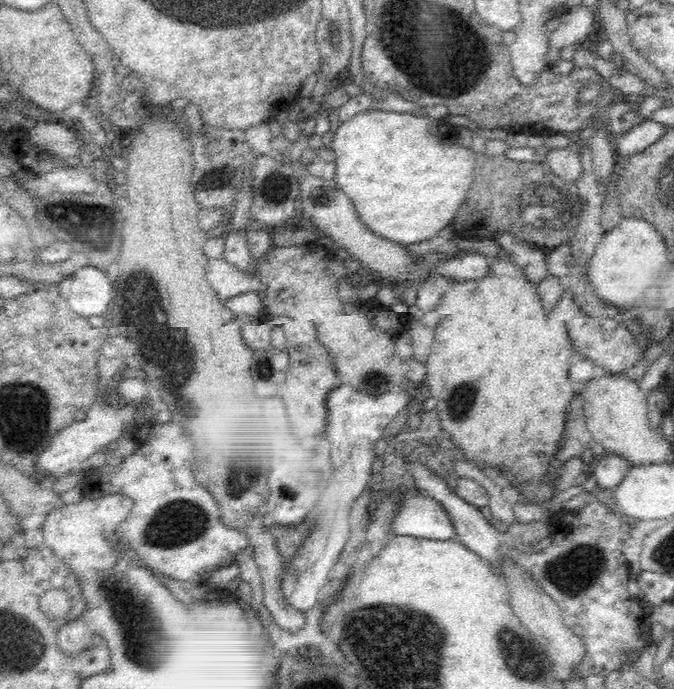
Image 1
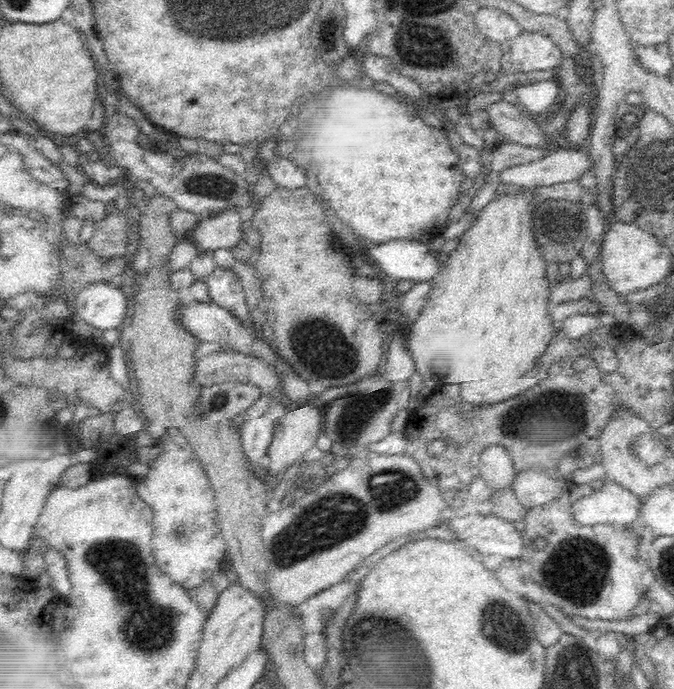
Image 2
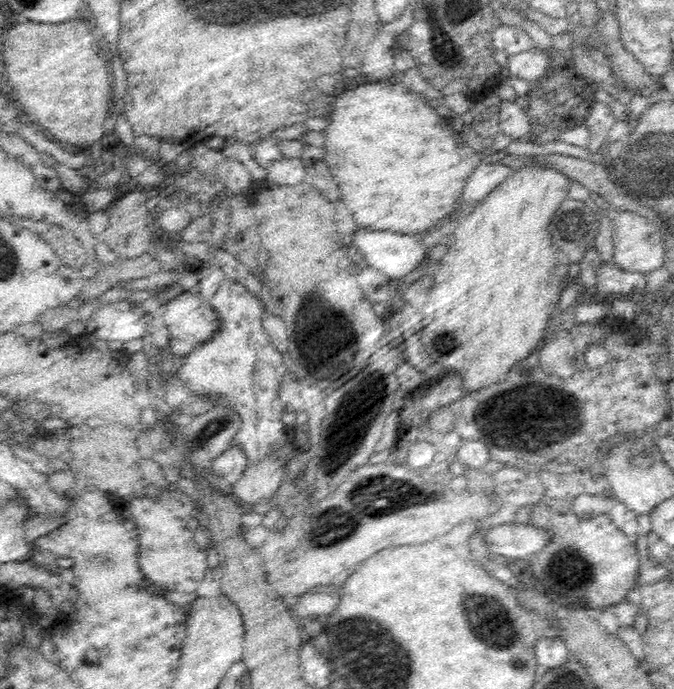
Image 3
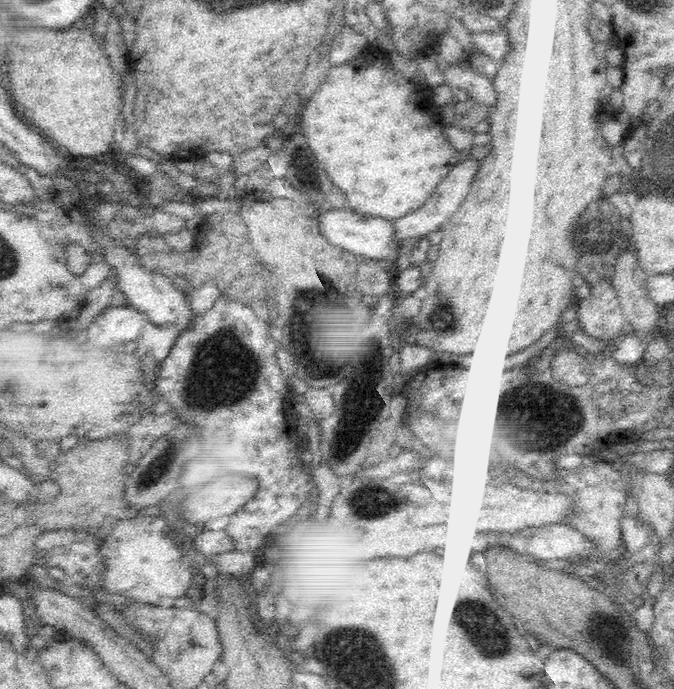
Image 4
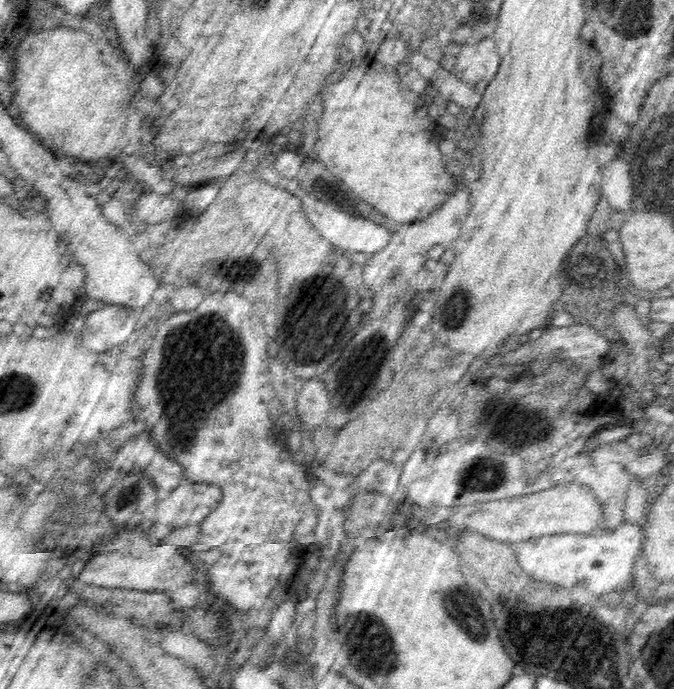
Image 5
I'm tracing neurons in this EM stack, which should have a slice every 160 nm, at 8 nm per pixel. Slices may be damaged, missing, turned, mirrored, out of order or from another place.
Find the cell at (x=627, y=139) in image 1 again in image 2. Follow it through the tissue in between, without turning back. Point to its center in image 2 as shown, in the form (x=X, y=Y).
(x=565, y=165)

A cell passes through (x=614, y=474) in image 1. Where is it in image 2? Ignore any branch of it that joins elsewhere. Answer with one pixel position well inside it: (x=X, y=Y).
(x=614, y=504)

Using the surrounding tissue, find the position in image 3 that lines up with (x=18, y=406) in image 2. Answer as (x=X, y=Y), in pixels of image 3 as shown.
(x=28, y=410)

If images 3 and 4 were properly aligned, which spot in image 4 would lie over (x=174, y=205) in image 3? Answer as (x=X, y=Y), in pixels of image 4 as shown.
(x=175, y=211)

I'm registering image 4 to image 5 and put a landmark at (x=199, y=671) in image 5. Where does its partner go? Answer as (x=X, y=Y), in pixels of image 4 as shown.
(x=174, y=684)

